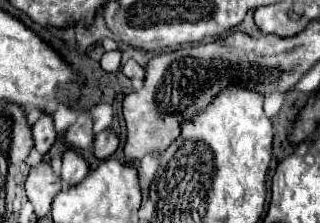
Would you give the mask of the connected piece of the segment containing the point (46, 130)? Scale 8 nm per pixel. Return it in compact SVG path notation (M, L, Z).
M43 114L35 122L31 132L33 132L33 142L35 142L35 148L37 148L39 154L45 154L51 148L51 144L55 142L55 138L57 138L55 128L53 128L53 118L47 116L47 114Z

